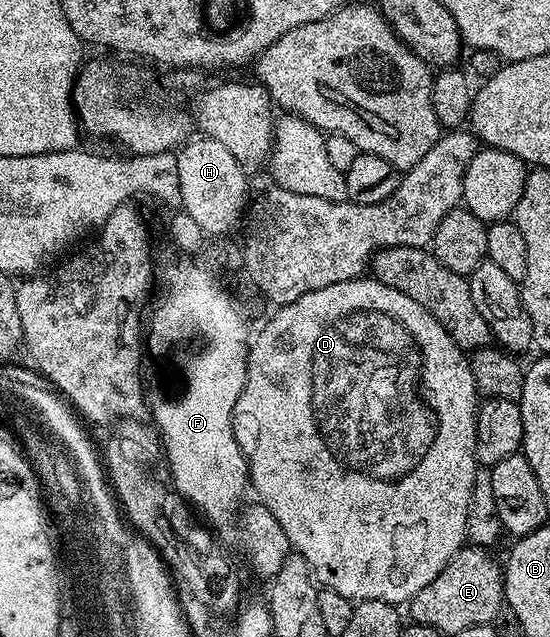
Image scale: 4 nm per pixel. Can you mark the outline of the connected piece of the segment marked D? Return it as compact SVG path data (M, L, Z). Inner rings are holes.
M374 277L351 279L334 285L326 285L326 289L314 289L310 293L302 293L302 297L298 297L298 301L290 301L277 306L273 311L276 312L269 317L268 324L257 335L255 332L254 338L251 340L248 348L248 379L244 383L244 388L234 405L234 413L232 414L232 432L242 449L245 461L248 463L248 478L251 490L253 492L256 490L255 498L266 509L270 509L270 513L274 513L274 521L278 521L278 525L282 525L282 533L286 533L289 548L308 562L309 572L321 588L334 593L342 593L342 597L353 601L377 599L393 605L407 604L415 595L422 593L422 589L426 589L426 585L430 585L430 581L434 581L434 577L438 577L438 573L442 573L442 569L446 569L448 562L459 553L461 547L465 546L466 543L468 506L472 500L472 486L478 470L476 461L478 392L474 381L474 373L468 364L469 356L453 341L450 333L446 333L446 329L442 329L442 325L438 325L438 321L434 317L430 317L430 313L426 313L426 309L422 309L422 305L418 305L418 301L410 301L410 297L406 297L406 293L398 293L398 289L390 289L390 285L382 285ZM372 543L374 546L380 547L380 551L384 555L390 554L392 546L396 543L396 551L398 554L404 555L404 559L372 559Z

